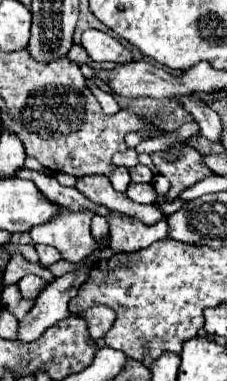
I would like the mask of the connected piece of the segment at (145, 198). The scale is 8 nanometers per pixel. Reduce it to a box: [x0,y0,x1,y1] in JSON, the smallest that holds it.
[125,184,157,204]

